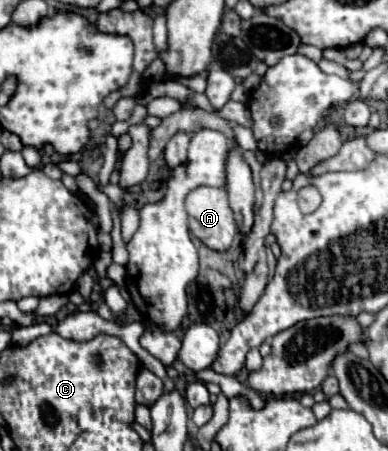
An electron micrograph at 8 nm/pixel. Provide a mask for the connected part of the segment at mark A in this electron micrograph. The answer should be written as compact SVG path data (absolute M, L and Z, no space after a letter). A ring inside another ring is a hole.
M197 187L185 201L189 231L209 249L227 251L239 233L223 187Z

